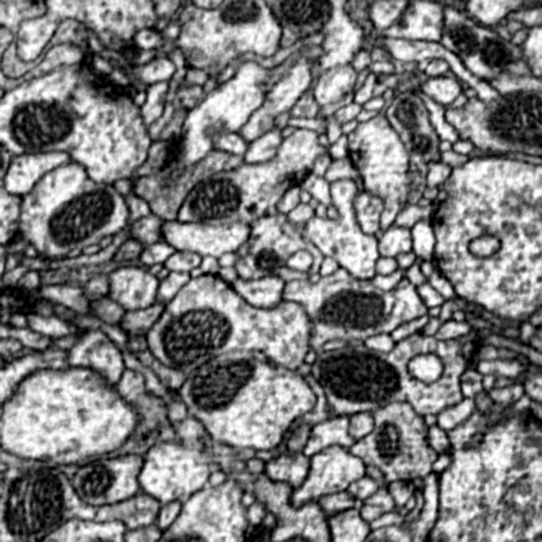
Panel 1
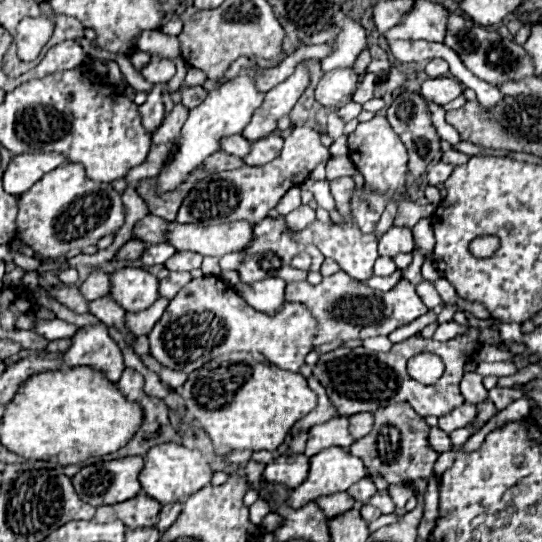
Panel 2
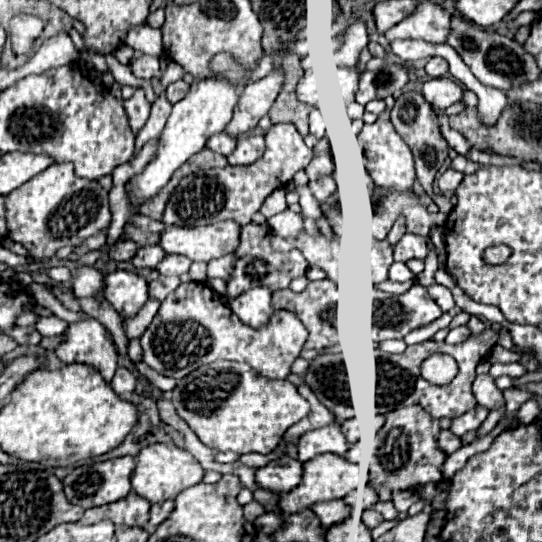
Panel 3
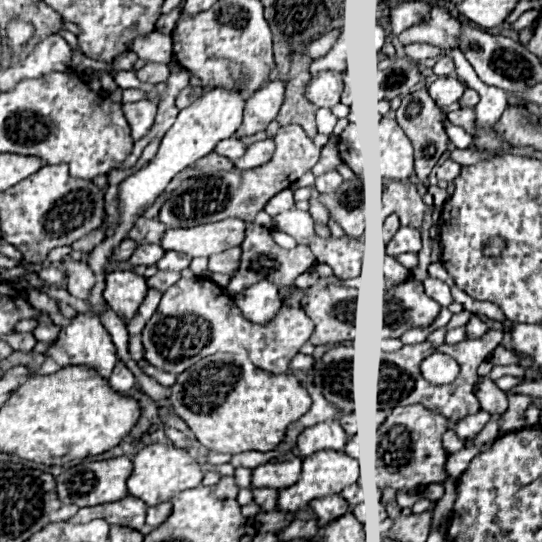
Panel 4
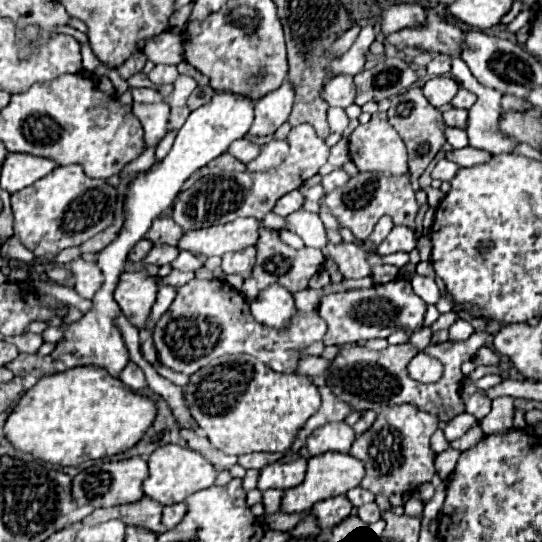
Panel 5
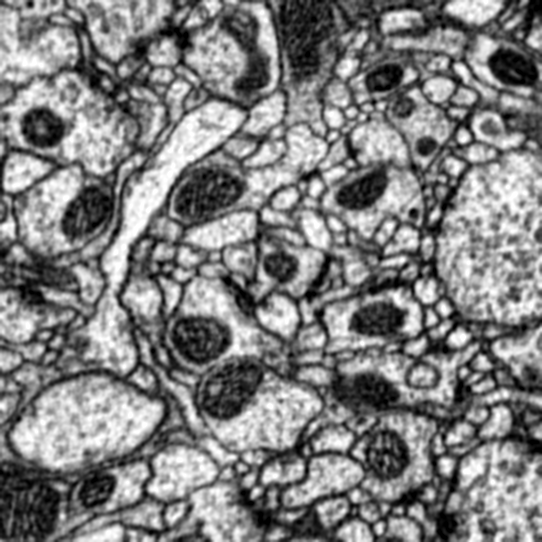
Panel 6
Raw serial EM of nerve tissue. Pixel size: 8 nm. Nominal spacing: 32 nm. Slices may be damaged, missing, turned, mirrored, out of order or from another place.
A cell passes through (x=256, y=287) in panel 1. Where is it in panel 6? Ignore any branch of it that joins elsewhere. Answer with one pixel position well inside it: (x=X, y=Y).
(x=281, y=316)

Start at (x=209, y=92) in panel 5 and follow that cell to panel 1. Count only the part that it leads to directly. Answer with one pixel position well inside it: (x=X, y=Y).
(x=191, y=97)

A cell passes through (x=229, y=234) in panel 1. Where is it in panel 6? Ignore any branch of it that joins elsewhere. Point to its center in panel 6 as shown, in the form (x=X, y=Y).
(x=236, y=229)

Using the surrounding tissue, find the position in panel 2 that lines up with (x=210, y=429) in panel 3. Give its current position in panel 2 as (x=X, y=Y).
(x=220, y=427)

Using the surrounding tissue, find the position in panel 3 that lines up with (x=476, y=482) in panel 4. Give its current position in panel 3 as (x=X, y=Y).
(x=472, y=482)

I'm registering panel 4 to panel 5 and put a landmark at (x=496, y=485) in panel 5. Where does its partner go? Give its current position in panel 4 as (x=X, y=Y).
(x=510, y=485)

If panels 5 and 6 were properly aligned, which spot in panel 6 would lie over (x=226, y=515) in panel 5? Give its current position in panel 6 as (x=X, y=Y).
(x=227, y=509)

